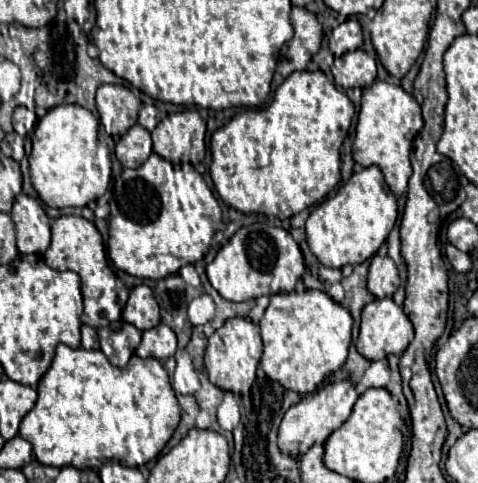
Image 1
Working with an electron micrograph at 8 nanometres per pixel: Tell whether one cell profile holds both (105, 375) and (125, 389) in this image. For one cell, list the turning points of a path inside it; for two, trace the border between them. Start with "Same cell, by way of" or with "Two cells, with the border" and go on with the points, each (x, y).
Same cell, by way of (111, 387)

